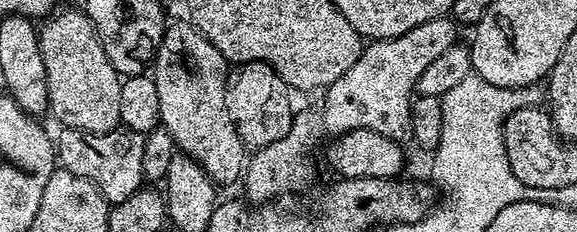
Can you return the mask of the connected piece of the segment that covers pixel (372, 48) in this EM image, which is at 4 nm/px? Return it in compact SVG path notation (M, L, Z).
M439 16L430 22L422 22L422 26L410 30L398 38L386 38L385 40L365 43L358 62L354 62L354 66L350 66L350 70L346 70L346 74L342 74L342 78L338 78L338 82L334 82L323 93L324 113L320 116L321 129L307 124L302 118L296 118L292 128L284 132L284 144L276 141L276 148L267 145L264 148L255 149L254 155L256 157L253 160L251 157L247 161L246 171L242 176L244 192L249 196L247 199L252 202L268 202L271 201L268 200L271 196L276 196L279 192L288 192L291 188L306 187L316 176L316 168L312 165L308 152L315 150L316 143L323 138L324 132L328 138L339 138L345 132L354 132L365 128L366 130L374 130L391 140L407 141L412 135L410 110L412 109L418 78L422 78L426 66L430 66L430 62L434 62L434 58L441 56L451 44L457 43L456 31L458 31L458 25L455 20L448 16Z

